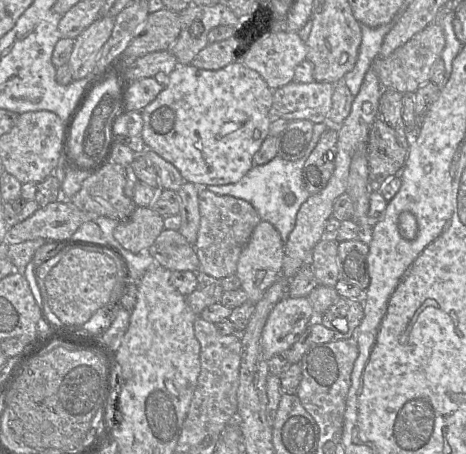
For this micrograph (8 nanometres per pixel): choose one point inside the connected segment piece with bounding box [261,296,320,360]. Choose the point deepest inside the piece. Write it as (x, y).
(290, 317)

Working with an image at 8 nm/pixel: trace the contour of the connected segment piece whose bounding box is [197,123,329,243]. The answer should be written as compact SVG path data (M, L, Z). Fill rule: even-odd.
M326 123L314 124L313 135L304 155L296 160L290 161L276 156L270 162L253 166L251 170L238 182L227 185L197 185L200 190L208 190L217 195L229 195L249 202L258 212L261 220L271 223L280 233L285 243L295 227L296 217L301 205L310 197L305 188L302 170L306 160L317 145L321 134L329 128ZM293 193L296 197L294 204L287 205L285 195Z

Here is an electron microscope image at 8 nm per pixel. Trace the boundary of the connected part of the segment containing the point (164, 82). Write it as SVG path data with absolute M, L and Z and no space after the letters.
M159 72L153 77L133 81L126 94L128 111L141 112L169 83L169 75Z

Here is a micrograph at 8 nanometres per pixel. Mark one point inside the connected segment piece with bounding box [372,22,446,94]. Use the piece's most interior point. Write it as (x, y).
(409, 67)

